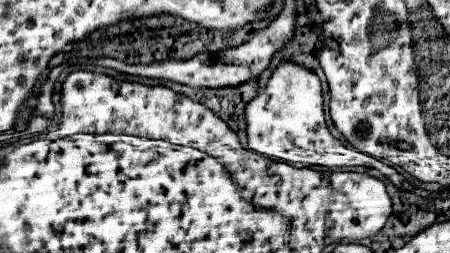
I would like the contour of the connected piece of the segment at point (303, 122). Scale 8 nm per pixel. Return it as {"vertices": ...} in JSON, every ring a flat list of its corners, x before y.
{"vertices":[[284,62,276,68,266,88,246,106,246,128,248,128,248,148,266,154,276,160,304,164,304,166,324,166,324,168,344,168,344,166,370,166,380,170,396,188,406,190,406,180,392,166,378,158,372,158,354,148,346,148,336,140,326,125,323,108,323,90,314,72]]}

